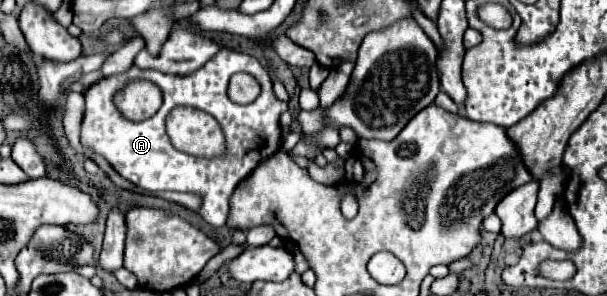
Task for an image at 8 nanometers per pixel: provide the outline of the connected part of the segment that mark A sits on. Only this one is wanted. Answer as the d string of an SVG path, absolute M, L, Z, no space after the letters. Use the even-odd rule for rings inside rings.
M221 49L213 59L209 59L209 63L205 63L199 71L193 71L189 75L165 75L161 71L141 70L133 65L125 73L103 77L91 87L85 87L83 97L85 115L81 123L81 145L105 157L123 179L131 181L133 185L145 191L185 191L199 195L201 207L197 209L197 215L211 227L225 225L225 219L229 215L229 195L233 193L233 189L247 175L251 175L259 163L273 157L281 149L283 141L279 115L287 111L287 103L281 103L273 95L271 77L255 57L231 49ZM239 71L253 75L261 85L261 93L253 101L253 105L237 105L227 95L231 75ZM138 78L149 79L161 87L163 105L151 119L135 123L125 121L125 117L119 115L119 111L113 107L113 93L117 89L123 89L129 81ZM179 105L195 107L213 115L225 131L225 137L229 137L229 151L233 153L233 157L203 159L177 151L165 131L165 119Z

